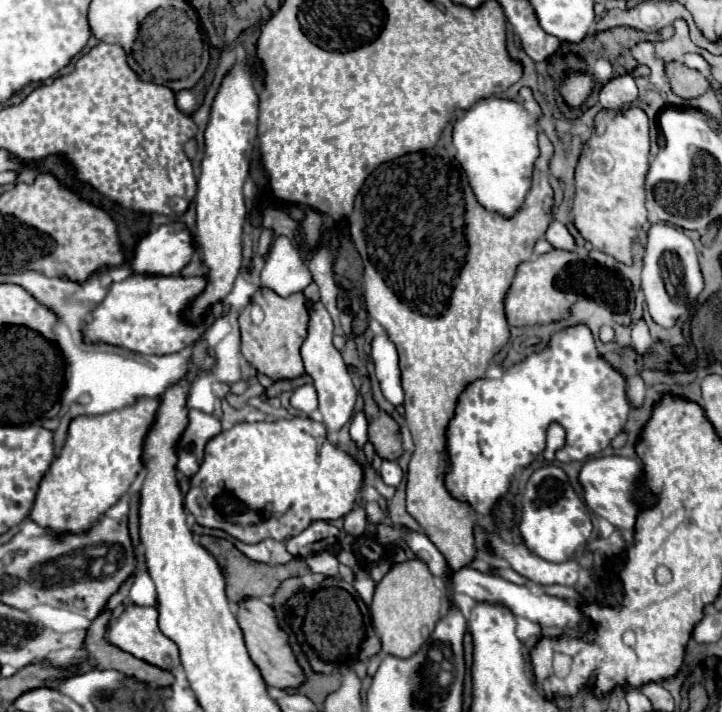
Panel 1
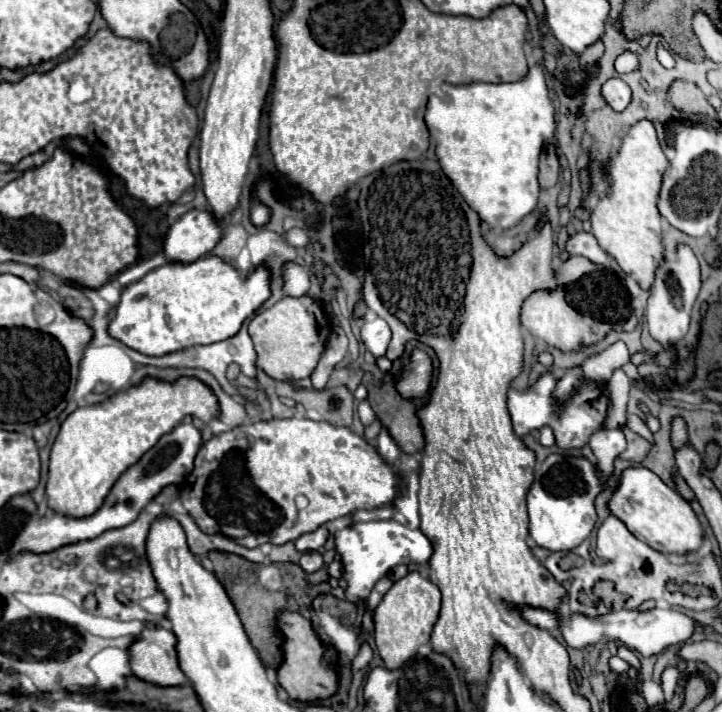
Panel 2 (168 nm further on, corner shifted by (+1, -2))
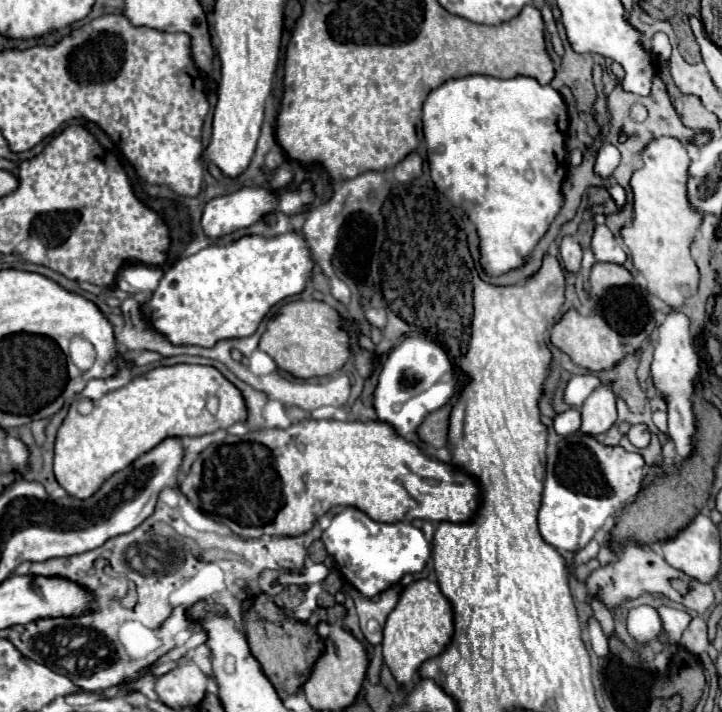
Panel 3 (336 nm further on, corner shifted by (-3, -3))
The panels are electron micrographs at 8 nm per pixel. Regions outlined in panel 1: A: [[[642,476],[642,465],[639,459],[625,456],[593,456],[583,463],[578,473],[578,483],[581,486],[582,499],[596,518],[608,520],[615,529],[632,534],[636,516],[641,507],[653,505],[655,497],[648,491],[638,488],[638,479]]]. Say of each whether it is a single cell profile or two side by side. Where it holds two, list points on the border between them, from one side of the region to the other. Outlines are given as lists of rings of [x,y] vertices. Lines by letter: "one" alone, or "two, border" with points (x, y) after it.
A: one

